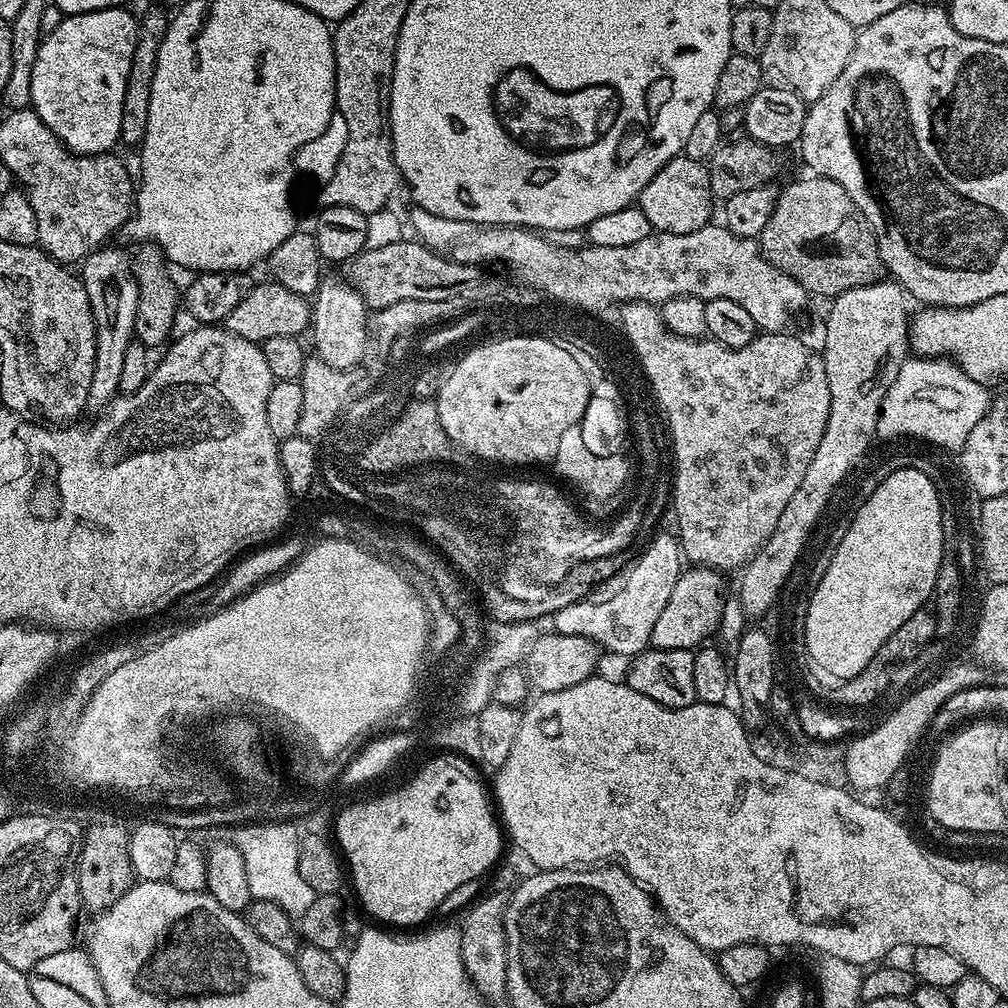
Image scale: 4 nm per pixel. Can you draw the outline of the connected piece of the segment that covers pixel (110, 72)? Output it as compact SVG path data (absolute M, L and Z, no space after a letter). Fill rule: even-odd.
M127 7L103 8L97 12L80 12L76 16L65 15L61 24L53 33L45 35L40 41L40 49L34 58L34 70L30 78L30 94L32 95L31 109L46 122L46 126L53 134L59 138L60 143L69 152L76 153L77 156L98 156L108 154L113 151L115 144L121 143L120 131L122 130L122 98L126 98L126 82L130 74L130 62L134 58L134 46L136 45L136 33L138 31L138 20L134 15L131 16L126 10Z

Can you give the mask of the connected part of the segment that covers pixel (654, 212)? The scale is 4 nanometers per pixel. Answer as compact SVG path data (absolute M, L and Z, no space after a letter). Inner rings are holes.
M683 154L661 166L658 174L650 178L648 185L642 190L638 207L657 232L670 234L690 234L713 219L712 203L714 197L708 181L708 166L703 160L695 160Z

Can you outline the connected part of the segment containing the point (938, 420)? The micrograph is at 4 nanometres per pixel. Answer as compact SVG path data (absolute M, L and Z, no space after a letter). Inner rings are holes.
M909 358L905 360L902 370L898 370L898 378L894 378L894 382L889 386L888 391L891 395L888 396L887 403L882 407L881 432L895 433L896 435L899 434L899 432L920 433L920 436L932 437L932 440L940 441L940 444L946 445L964 444L970 434L970 430L974 430L974 426L978 426L978 422L988 412L988 405L990 403L990 395L988 396L989 389L985 387L985 385L974 382L974 378L967 376L957 364L952 363L952 361L947 358Z

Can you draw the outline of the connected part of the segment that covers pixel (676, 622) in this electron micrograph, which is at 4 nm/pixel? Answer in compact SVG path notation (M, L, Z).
M692 566L681 571L666 610L662 610L658 622L654 622L651 647L692 650L703 645L707 641L704 639L719 626L724 616L724 580L721 573L711 568Z

